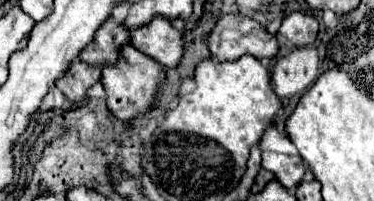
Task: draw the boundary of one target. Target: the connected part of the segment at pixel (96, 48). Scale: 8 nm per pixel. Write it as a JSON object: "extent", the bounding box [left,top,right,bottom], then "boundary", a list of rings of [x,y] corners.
{"extent":[80,18,132,68],"boundary":[[[110,18],[96,32],[94,42],[82,50],[80,60],[90,64],[90,66],[100,66],[102,68],[102,64],[118,62],[120,50],[124,46],[130,46],[130,44],[132,44],[130,42],[130,32],[124,26],[116,24],[114,18]]]}

